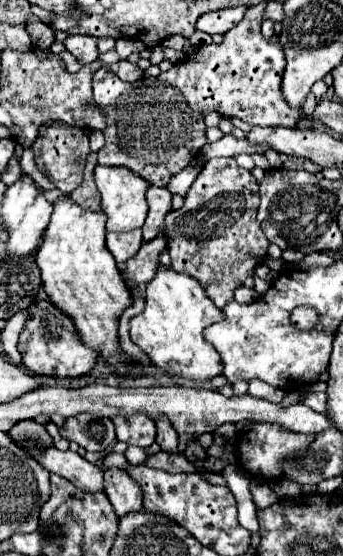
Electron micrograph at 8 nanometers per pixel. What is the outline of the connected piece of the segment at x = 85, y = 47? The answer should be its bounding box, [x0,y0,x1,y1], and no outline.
[63,36,99,64]

